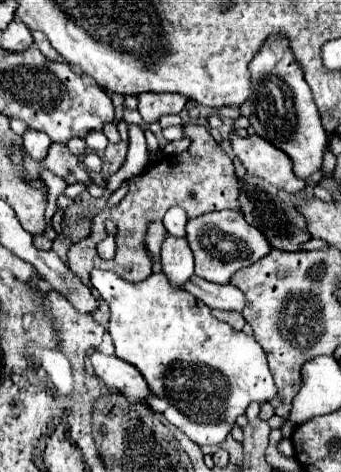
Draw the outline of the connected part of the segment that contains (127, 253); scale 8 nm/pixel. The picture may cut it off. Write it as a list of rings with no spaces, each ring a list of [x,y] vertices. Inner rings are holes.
[[[182,125],[184,129],[184,137],[190,139],[190,147],[186,151],[182,151],[180,155],[166,155],[166,157],[160,157],[158,161],[150,163],[150,167],[146,167],[142,173],[134,175],[130,181],[128,181],[128,193],[126,197],[120,201],[118,207],[110,209],[110,211],[102,211],[94,217],[92,221],[92,233],[90,237],[74,243],[68,251],[68,267],[74,271],[74,275],[80,277],[80,281],[84,285],[88,285],[90,291],[94,291],[92,283],[90,283],[90,271],[92,269],[110,269],[118,275],[124,275],[124,279],[130,279],[130,281],[142,281],[146,279],[150,273],[152,273],[152,257],[146,249],[146,229],[150,223],[154,221],[162,221],[164,219],[164,213],[170,209],[170,207],[182,207],[188,215],[188,219],[194,219],[194,217],[200,217],[204,213],[212,213],[212,211],[222,211],[222,209],[234,209],[234,211],[240,211],[240,193],[242,193],[242,183],[240,179],[236,177],[234,173],[234,167],[232,167],[232,159],[220,149],[220,145],[214,141],[214,137],[208,133],[206,127],[202,125]],[[106,221],[114,221],[118,231],[116,231],[116,255],[106,261],[102,259],[98,253],[96,253],[96,245],[98,241],[106,239],[108,237],[108,231],[106,231]]]

